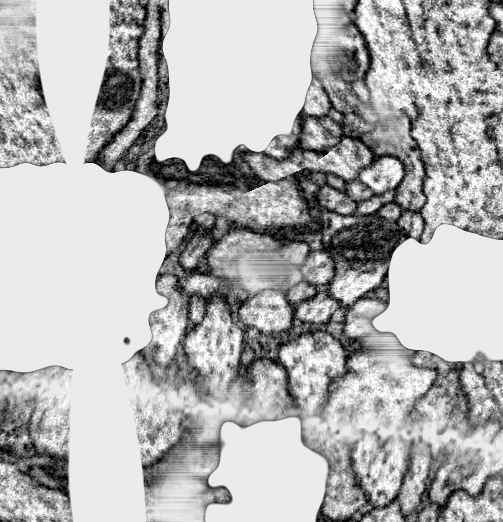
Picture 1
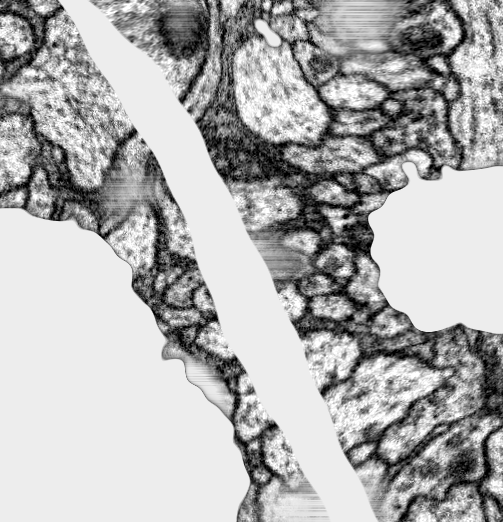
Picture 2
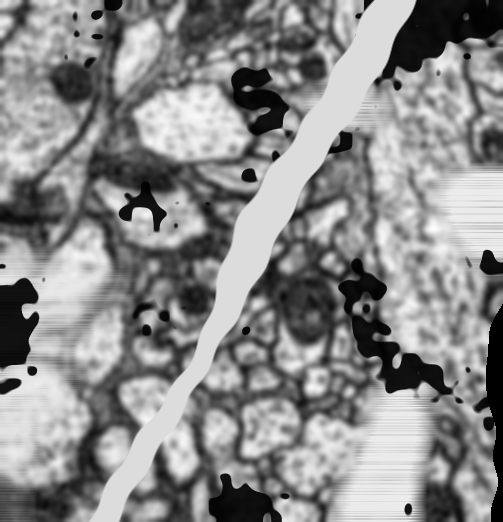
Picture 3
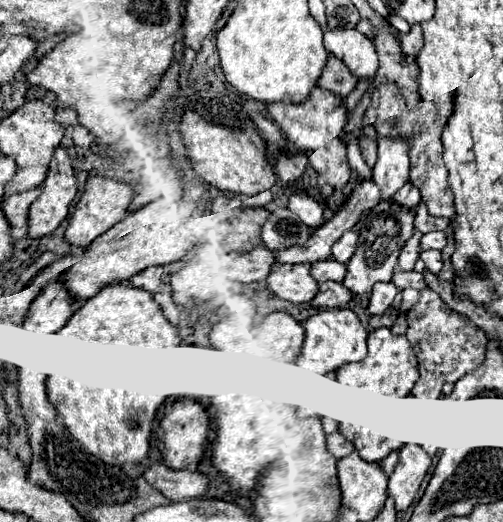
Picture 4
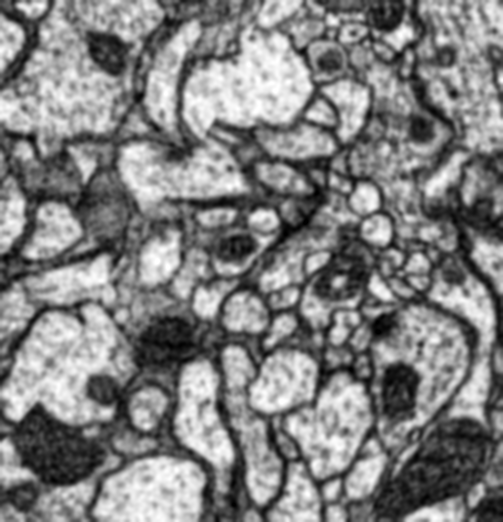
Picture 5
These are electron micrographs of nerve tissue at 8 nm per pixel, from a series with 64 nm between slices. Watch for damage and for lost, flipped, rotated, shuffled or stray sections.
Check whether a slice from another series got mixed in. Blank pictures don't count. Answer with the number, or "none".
none

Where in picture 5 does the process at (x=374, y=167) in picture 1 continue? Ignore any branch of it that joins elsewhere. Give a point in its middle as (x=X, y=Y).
(x=366, y=199)

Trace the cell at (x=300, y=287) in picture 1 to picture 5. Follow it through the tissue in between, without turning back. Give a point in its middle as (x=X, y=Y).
(x=283, y=301)

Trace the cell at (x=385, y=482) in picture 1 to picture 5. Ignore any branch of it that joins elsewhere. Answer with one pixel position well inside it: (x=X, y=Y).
(x=301, y=510)

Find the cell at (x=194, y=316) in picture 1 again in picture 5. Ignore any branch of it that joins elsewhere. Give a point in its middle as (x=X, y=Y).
(x=208, y=300)

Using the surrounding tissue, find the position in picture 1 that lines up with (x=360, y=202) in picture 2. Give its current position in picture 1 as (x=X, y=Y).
(x=347, y=209)

